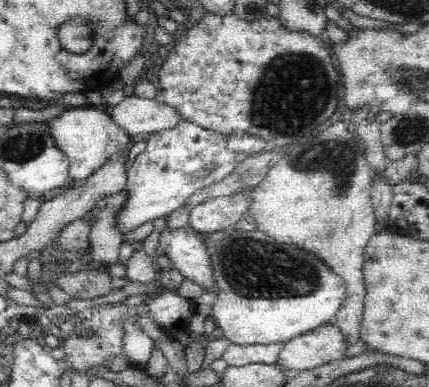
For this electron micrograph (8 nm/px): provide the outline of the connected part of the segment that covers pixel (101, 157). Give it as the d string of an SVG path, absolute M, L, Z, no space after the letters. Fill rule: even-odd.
M65 107L65 110L49 120L50 135L55 140L55 147L62 151L69 162L69 180L85 180L89 178L100 166L103 166L114 153L123 151L131 137L119 126L112 122L111 116L92 108L76 109Z

